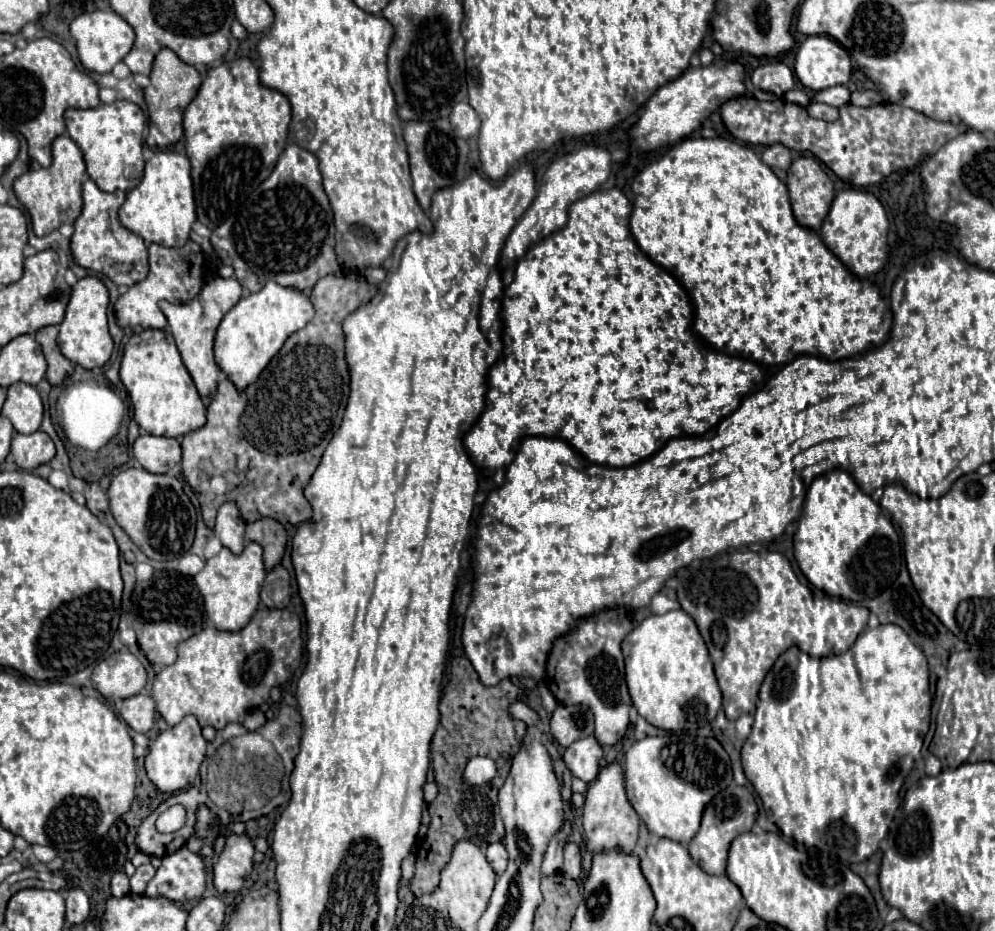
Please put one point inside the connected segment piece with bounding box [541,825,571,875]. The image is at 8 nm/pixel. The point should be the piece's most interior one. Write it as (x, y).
(553, 861)

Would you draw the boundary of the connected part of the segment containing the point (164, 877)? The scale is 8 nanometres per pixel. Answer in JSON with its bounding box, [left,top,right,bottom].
[147,847,205,903]

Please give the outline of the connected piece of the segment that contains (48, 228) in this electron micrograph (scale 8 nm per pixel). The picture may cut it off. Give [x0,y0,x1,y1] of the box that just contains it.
[13,135,85,237]

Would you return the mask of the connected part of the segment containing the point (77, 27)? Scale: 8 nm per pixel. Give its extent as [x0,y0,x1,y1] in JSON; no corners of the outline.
[69,11,135,73]

